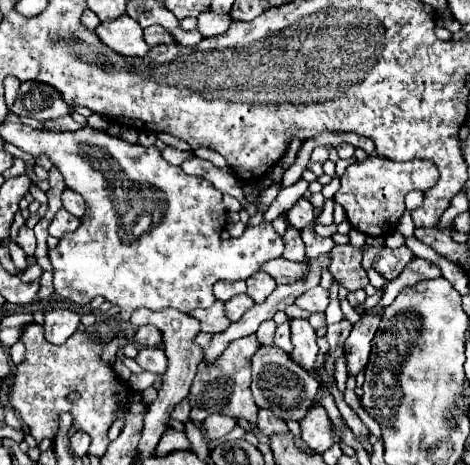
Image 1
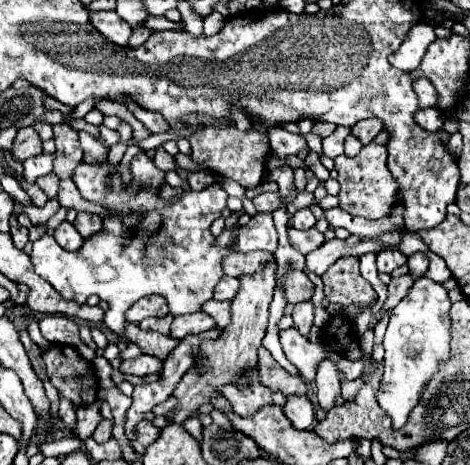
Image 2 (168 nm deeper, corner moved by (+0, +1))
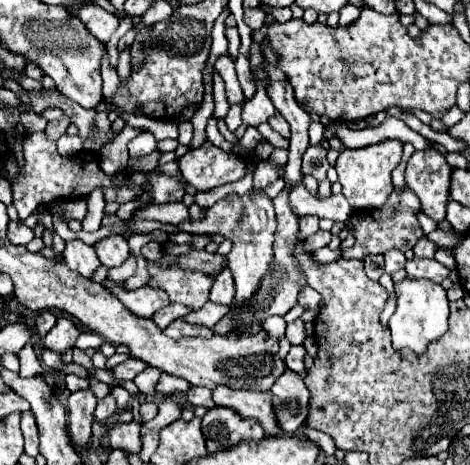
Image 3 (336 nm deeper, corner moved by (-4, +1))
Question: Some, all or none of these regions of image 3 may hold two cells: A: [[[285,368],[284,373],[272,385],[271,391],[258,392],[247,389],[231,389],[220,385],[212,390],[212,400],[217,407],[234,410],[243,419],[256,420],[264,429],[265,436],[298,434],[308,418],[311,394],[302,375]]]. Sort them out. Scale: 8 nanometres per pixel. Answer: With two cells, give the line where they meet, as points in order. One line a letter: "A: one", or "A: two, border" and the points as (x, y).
A: two, border (271, 391), (271, 403), (275, 419), (285, 432)

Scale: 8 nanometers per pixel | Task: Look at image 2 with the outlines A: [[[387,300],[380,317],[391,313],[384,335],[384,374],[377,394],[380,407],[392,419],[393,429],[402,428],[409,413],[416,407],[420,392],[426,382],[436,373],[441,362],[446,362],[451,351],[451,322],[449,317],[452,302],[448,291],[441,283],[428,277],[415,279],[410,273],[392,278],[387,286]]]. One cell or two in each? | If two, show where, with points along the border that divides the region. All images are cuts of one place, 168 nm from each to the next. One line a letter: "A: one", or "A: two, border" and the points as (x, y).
A: two, border (415, 279), (406, 295), (390, 312)

